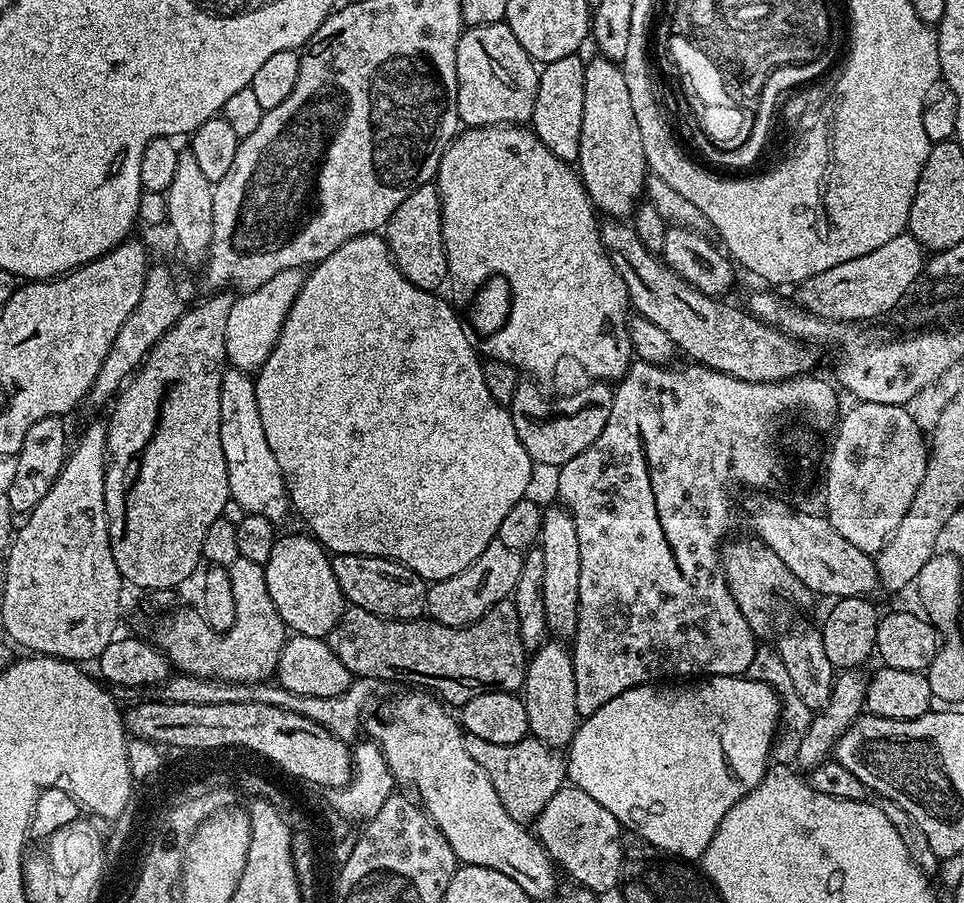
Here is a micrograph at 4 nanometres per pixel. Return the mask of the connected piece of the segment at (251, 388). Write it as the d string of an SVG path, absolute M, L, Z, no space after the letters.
M225 371L220 383L218 406L222 454L226 454L231 499L236 500L245 513L281 522L287 512L290 512L290 501L285 490L282 470L278 470L278 462L274 453L270 451L270 445L266 443L266 434L262 430L255 379L246 372Z

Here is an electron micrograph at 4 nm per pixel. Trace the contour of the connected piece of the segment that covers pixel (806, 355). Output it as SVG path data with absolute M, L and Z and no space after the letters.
M608 218L601 223L600 237L602 246L614 262L614 270L622 274L622 282L626 282L628 299L631 307L639 315L645 316L658 330L664 331L670 338L670 342L676 344L681 353L688 354L688 360L704 365L705 368L713 368L719 372L730 374L739 380L746 382L778 382L789 380L801 374L813 371L816 364L817 349L813 345L806 344L794 336L788 336L779 332L768 324L764 324L751 312L743 307L735 308L732 304L723 304L723 299L702 294L697 288L692 288L680 277L673 268L669 268L657 253L646 250L642 242L638 242L638 234L632 229L631 223L620 218Z

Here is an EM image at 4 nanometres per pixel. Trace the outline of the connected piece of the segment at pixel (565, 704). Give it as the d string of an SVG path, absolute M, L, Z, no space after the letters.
M545 642L537 652L531 653L524 670L522 699L529 719L528 730L535 739L557 750L567 749L581 721L574 690L572 653L560 642Z

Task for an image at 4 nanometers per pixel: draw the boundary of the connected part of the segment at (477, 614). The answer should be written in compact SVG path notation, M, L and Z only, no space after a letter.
M493 542L478 554L478 558L474 558L474 562L470 562L470 566L466 566L466 570L462 570L462 574L429 583L427 615L442 626L465 628L467 624L481 620L495 604L511 597L521 570L521 553L505 544Z

